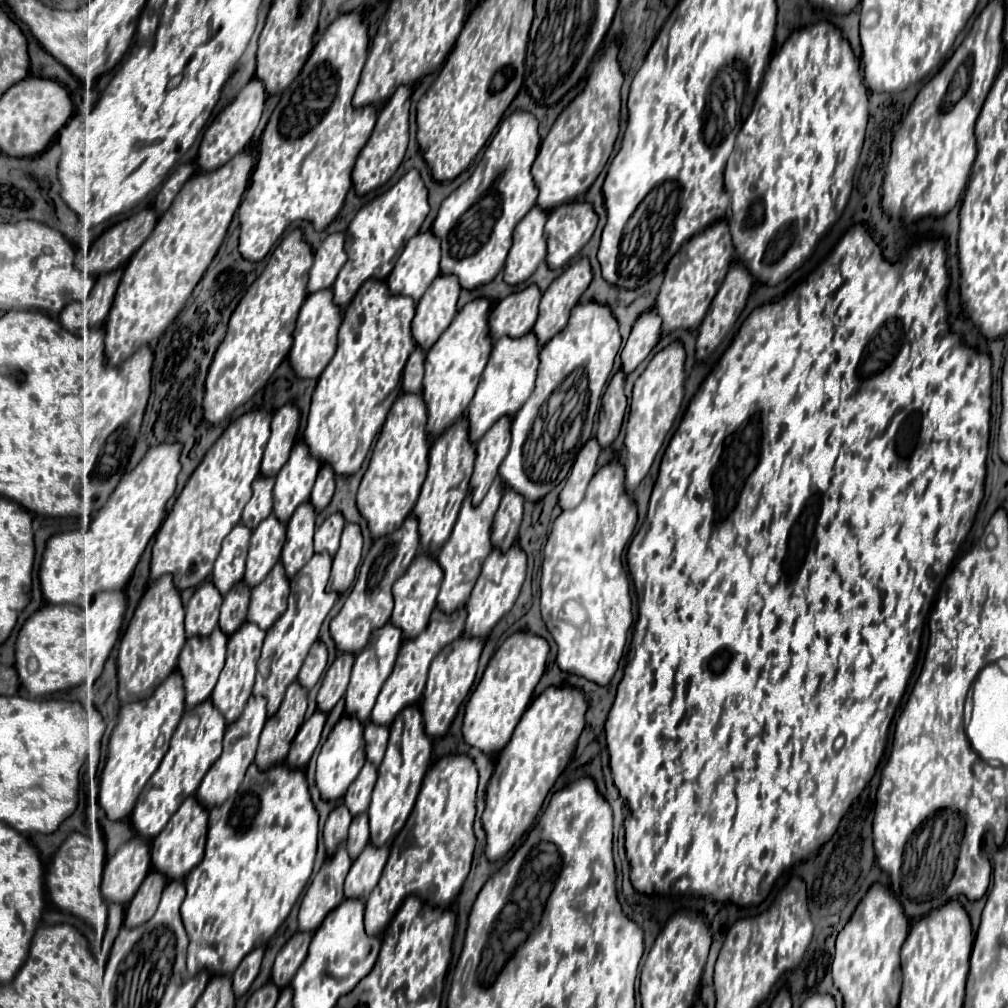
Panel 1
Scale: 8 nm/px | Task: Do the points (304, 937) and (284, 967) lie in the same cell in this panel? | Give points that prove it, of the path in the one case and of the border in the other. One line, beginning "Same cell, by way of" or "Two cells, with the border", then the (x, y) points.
Same cell, by way of (303, 948), (287, 969)

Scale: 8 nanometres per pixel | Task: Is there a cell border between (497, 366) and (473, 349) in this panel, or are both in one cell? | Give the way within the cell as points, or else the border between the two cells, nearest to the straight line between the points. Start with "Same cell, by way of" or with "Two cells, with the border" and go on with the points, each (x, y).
Two cells, with the border (465, 418), (466, 411), (468, 411), (468, 407), (470, 406), (473, 396), (475, 395), (482, 373), (484, 372), (487, 362), (489, 361), (494, 341)

